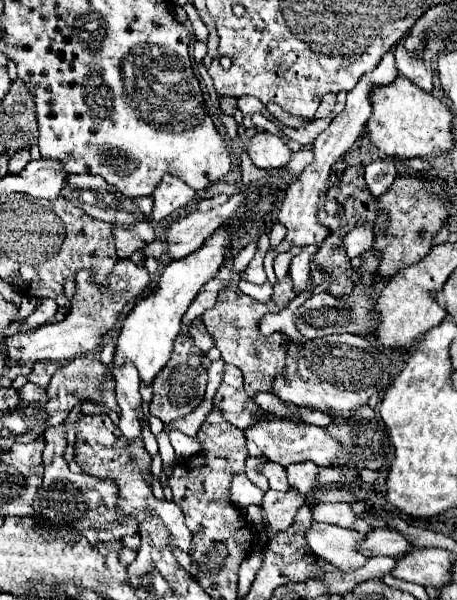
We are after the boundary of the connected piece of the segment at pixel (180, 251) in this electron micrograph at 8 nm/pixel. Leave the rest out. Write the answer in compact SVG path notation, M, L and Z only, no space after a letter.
M235 194L225 204L209 210L209 212L191 212L185 218L179 218L171 224L167 232L167 254L171 258L183 258L195 250L199 250L201 242L207 240L221 224L233 218L235 210L243 206L245 196Z

